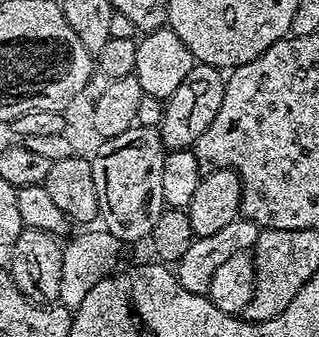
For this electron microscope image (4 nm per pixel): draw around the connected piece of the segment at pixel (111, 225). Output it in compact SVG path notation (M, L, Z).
M135 124L131 129L122 131L122 135L117 137L109 137L103 142L104 145L100 149L100 154L97 157L91 158L92 170L94 171L94 191L98 191L98 211L100 212L99 220L102 222L103 228L107 229L110 235L114 235L121 243L128 243L128 241L140 241L151 234L154 223L160 218L161 213L164 212L166 206L162 199L162 163L164 162L164 154L166 152L164 144L160 141L160 134L153 126Z

